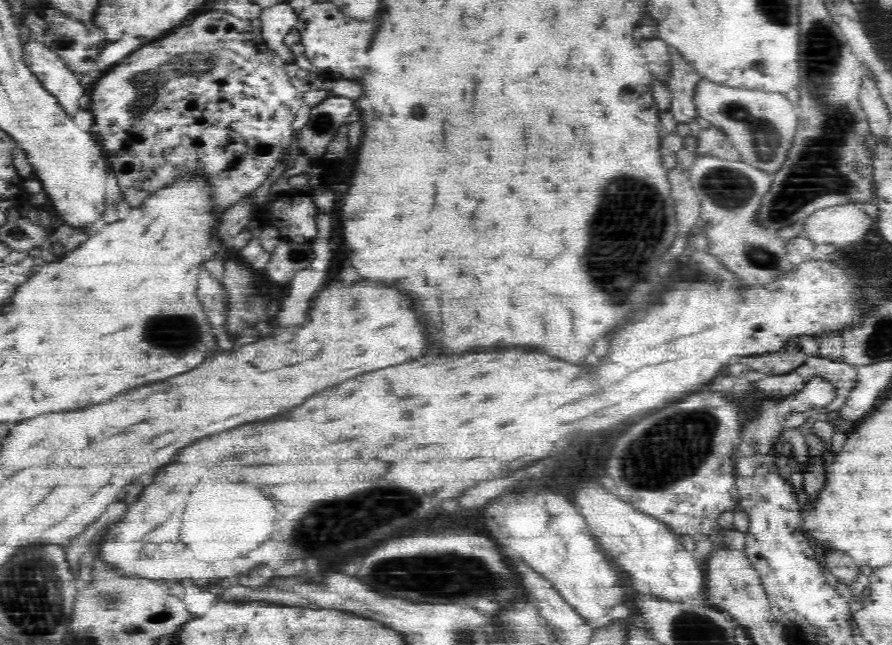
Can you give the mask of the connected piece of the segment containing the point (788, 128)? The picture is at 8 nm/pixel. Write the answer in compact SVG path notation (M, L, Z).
M701 80L695 92L694 102L698 116L706 118L712 127L730 138L742 162L762 172L778 172L782 168L784 160L788 158L792 134L795 134L798 122L794 104L786 98L786 94L764 90L732 90L730 87Z

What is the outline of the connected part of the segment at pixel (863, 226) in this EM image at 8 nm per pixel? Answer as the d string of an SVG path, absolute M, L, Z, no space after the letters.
M857 203L827 205L804 218L802 232L816 245L831 243L839 249L848 248L866 234L872 222Z

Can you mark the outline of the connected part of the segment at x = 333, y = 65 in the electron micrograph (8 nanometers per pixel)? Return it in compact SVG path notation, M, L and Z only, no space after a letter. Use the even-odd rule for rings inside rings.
M316 2L302 10L298 16L296 28L300 30L301 44L304 44L305 56L314 66L324 70L324 74L330 76L330 80L336 78L358 78L366 74L366 68L362 66L362 58L368 52L370 40L374 38L376 26L372 22L356 22L348 16L342 16L338 8L330 2Z

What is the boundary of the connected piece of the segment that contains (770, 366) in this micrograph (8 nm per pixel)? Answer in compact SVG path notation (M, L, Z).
M792 344L788 350L774 352L773 355L746 356L746 360L740 360L740 364L746 364L762 374L788 374L808 360L809 357L796 344Z

